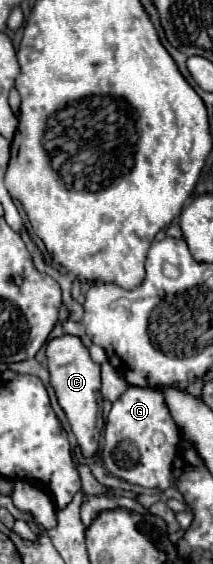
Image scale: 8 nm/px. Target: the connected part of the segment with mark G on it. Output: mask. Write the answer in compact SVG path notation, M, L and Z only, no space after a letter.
M128 386L128 390L112 404L106 420L106 436L102 460L112 476L144 488L166 490L172 486L170 472L180 444L180 432L168 414L164 396L154 388Z

